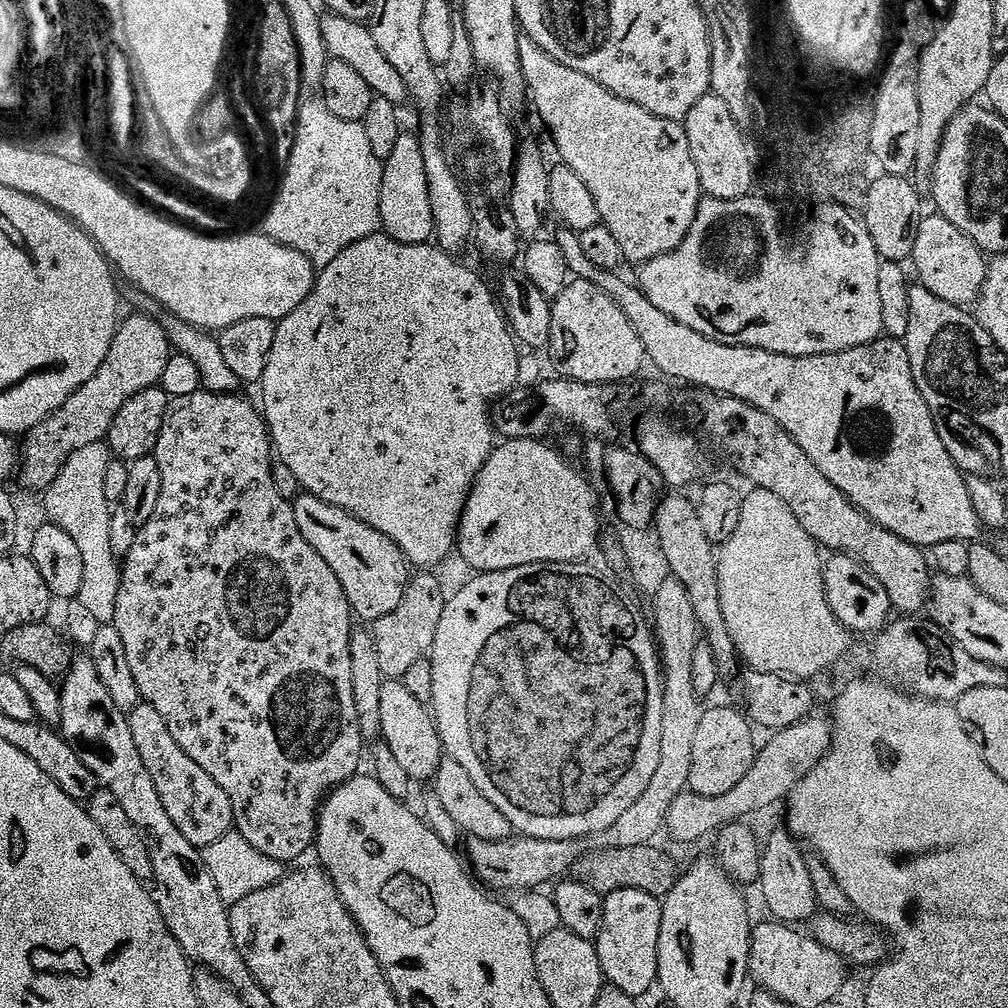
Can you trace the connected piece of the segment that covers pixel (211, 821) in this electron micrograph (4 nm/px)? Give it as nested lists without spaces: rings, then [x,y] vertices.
[[[141,702],[134,711],[127,713],[127,717],[142,766],[150,770],[154,786],[158,786],[158,798],[162,798],[162,806],[166,806],[166,814],[170,814],[170,822],[174,822],[184,837],[201,850],[233,831],[232,807],[226,790],[222,790],[222,786],[218,786],[218,782],[214,782],[214,778],[178,746],[178,742],[174,742],[174,734],[170,734],[162,714],[158,714],[152,704]]]

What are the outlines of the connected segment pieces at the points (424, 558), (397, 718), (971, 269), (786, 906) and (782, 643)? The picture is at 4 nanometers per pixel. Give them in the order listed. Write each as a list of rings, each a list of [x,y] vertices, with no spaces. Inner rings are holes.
[[[385,234],[362,238],[362,242],[346,246],[346,250],[342,250],[330,266],[319,269],[316,284],[306,302],[277,323],[274,350],[270,350],[262,381],[262,415],[268,423],[279,463],[290,466],[290,471],[297,476],[301,489],[307,495],[322,498],[322,502],[330,502],[330,506],[338,506],[354,518],[366,522],[366,526],[378,530],[378,534],[386,534],[386,538],[402,550],[409,565],[420,570],[435,569],[435,564],[442,563],[451,552],[453,555],[457,547],[456,534],[468,495],[494,447],[490,409],[494,402],[517,387],[518,362],[522,355],[493,289],[491,292],[478,273],[471,272],[464,264],[456,264],[456,260],[453,253],[444,251],[435,243],[406,245]]]
[[[385,682],[382,686],[382,730],[383,743],[390,746],[394,759],[406,769],[414,782],[435,781],[438,766],[446,755],[440,732],[429,705],[423,704],[407,690],[402,682]]]
[[[925,215],[918,226],[911,267],[916,267],[916,272],[920,275],[917,276],[919,283],[930,290],[930,294],[938,294],[942,302],[961,306],[975,305],[984,289],[989,261],[978,245],[969,236],[962,234],[962,230],[958,230],[958,226],[954,226],[944,216],[931,215]]]
[[[779,830],[766,841],[761,851],[761,870],[758,887],[764,895],[764,904],[773,921],[789,926],[804,926],[817,915],[818,905],[814,898],[814,886],[810,883],[810,870],[806,870],[805,853],[800,853],[801,841],[791,832]]]
[[[756,488],[743,499],[738,530],[719,549],[717,566],[722,612],[743,663],[752,660],[747,667],[757,672],[762,668],[823,668],[825,672],[834,669],[848,652],[850,633],[834,618],[828,605],[820,545],[802,530],[782,498]]]

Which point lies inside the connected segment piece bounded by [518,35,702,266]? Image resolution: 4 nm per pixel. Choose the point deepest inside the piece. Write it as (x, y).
(638, 167)

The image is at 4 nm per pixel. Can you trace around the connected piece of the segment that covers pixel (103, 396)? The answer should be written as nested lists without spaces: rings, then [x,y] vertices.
[[[132,314],[119,321],[116,337],[112,339],[110,354],[106,362],[79,388],[58,410],[54,410],[38,426],[34,426],[22,440],[22,451],[18,456],[18,477],[37,494],[43,493],[58,478],[62,466],[70,462],[70,454],[83,450],[85,446],[107,441],[114,418],[134,394],[147,388],[155,388],[166,370],[166,362],[174,355],[172,343],[168,341],[168,331],[163,323],[152,314]]]

